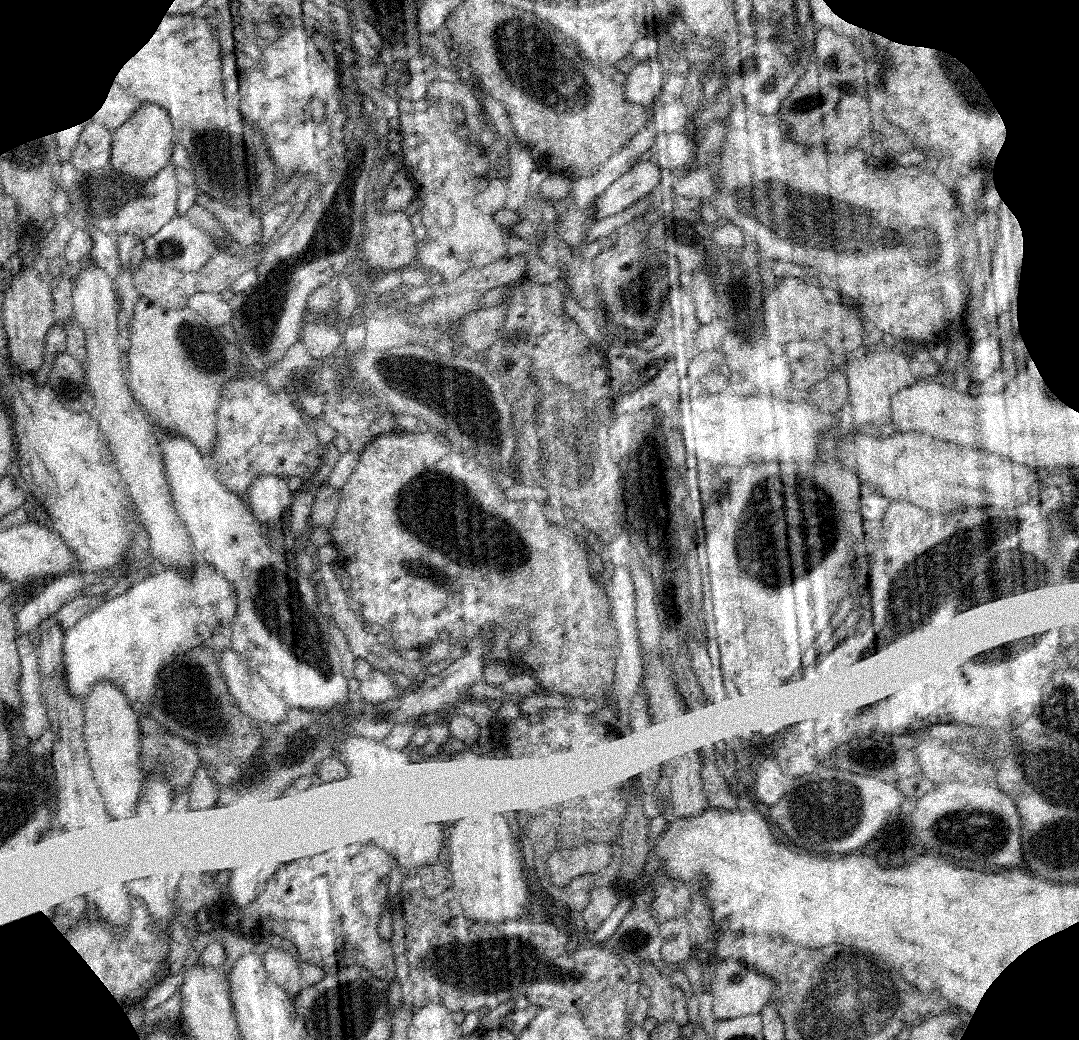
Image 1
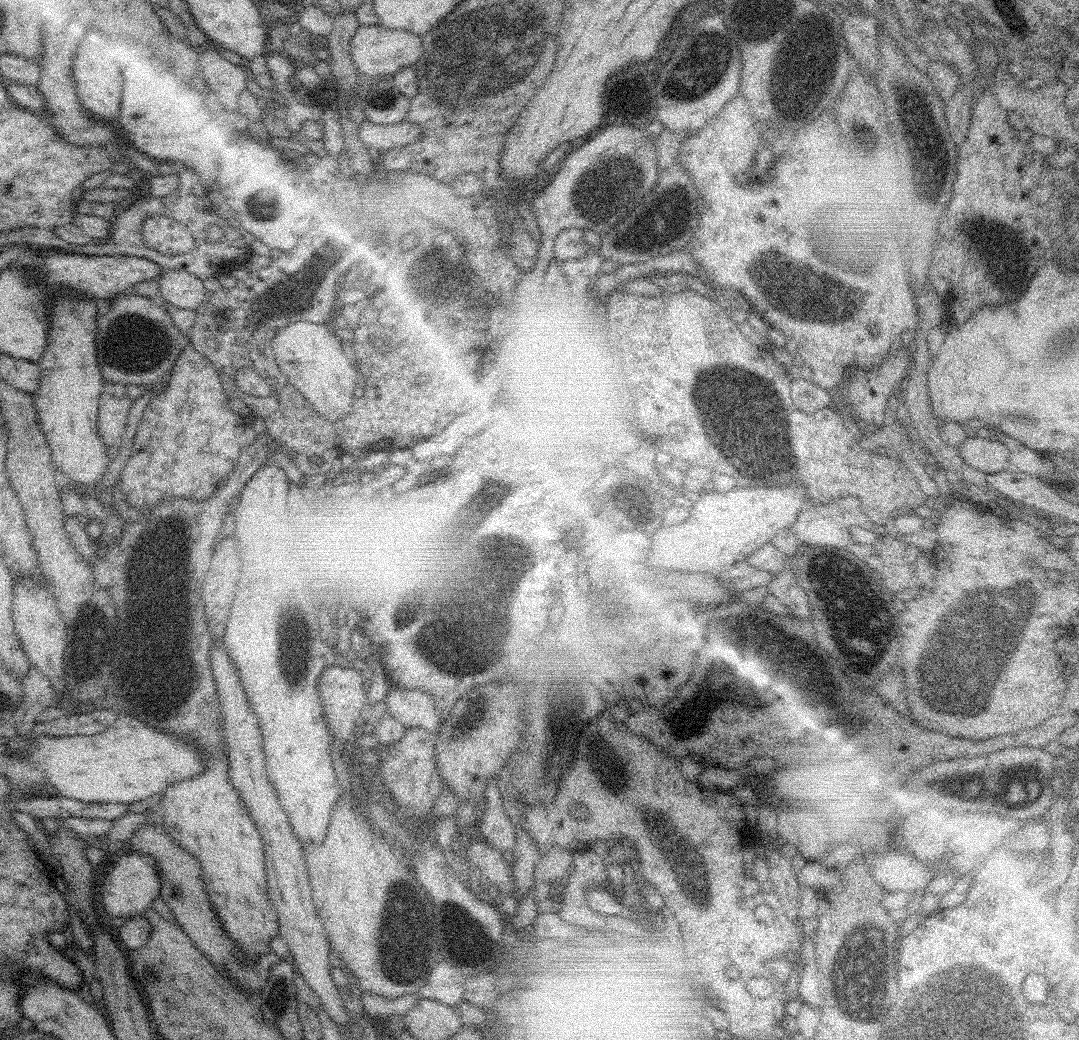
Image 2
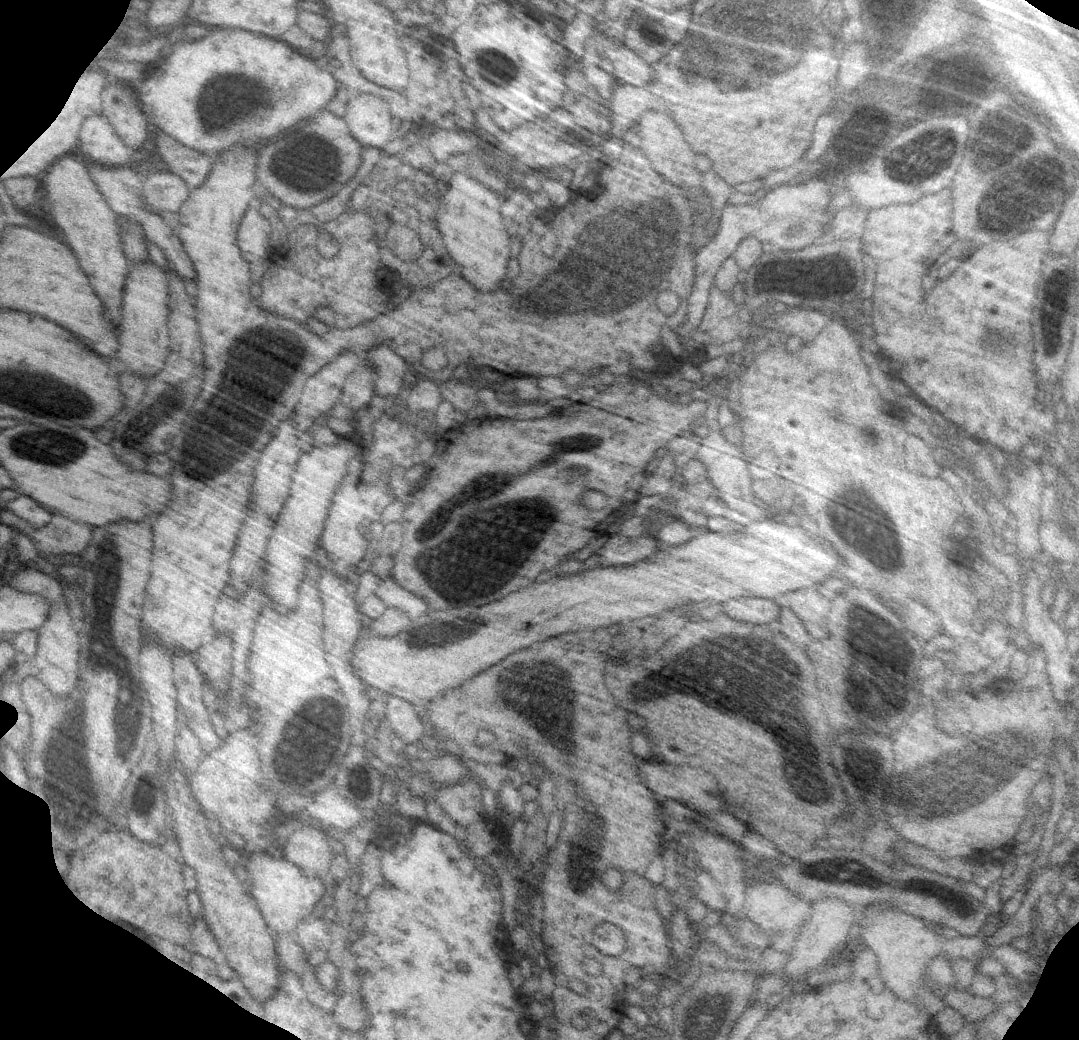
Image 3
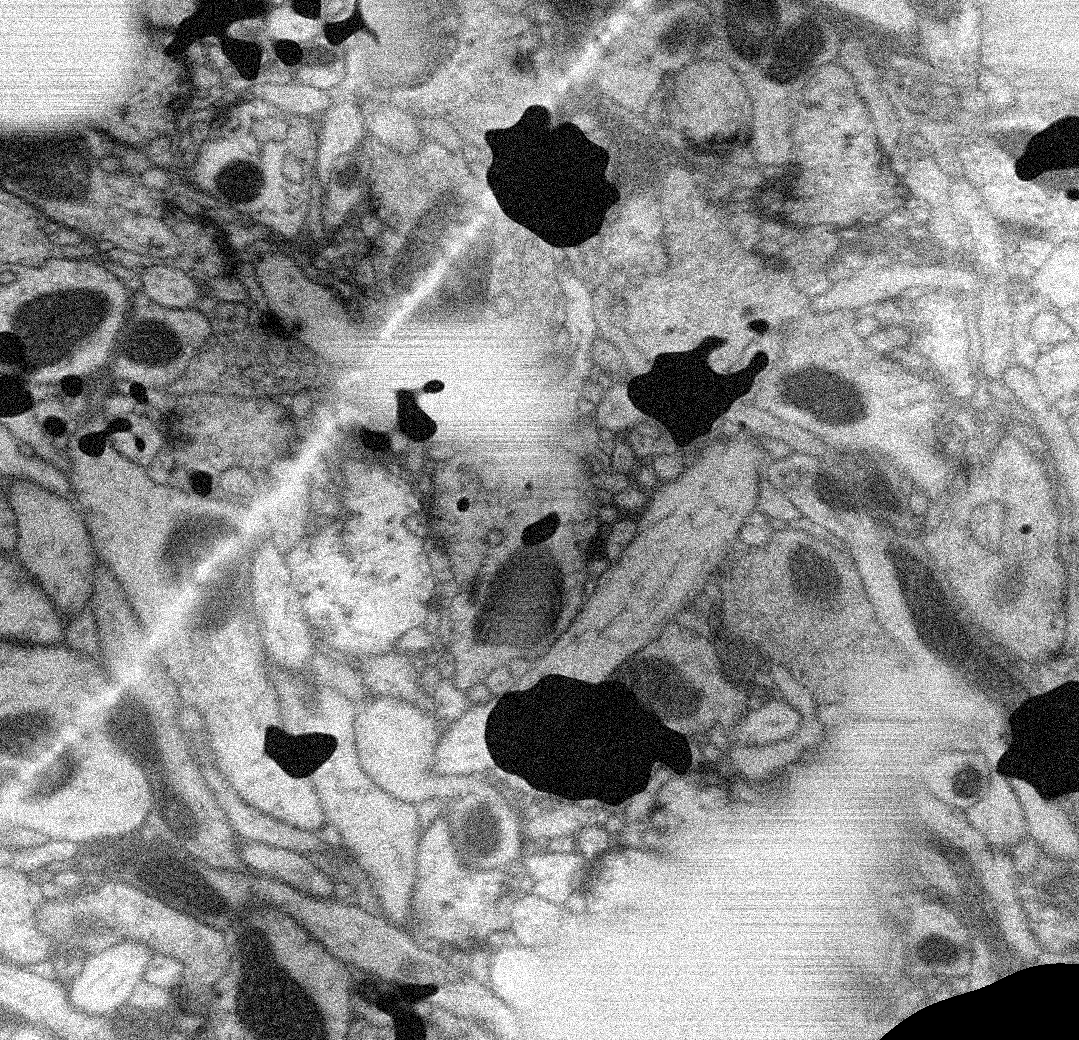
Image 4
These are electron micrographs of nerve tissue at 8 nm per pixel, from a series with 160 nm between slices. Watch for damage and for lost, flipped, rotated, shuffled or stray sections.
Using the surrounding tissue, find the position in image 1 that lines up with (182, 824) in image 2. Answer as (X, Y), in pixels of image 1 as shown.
(89, 566)

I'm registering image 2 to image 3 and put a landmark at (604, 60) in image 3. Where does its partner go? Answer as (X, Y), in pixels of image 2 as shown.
(337, 141)

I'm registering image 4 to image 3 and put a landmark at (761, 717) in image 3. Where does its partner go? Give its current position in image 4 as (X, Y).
(845, 626)

